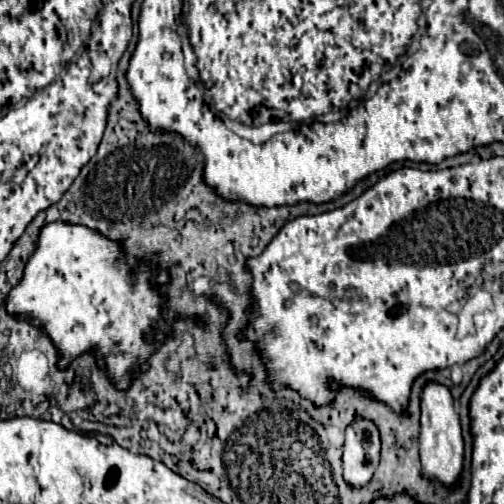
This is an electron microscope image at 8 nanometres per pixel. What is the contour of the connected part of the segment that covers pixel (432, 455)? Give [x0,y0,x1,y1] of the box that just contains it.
[420,382,464,486]

